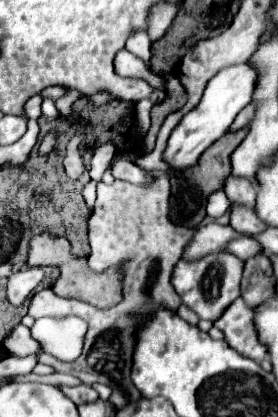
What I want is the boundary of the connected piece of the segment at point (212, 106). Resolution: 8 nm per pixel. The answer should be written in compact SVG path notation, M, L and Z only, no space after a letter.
M242 62L242 64L232 64L232 66L222 68L208 82L204 96L202 96L202 102L182 118L182 122L178 124L178 128L174 128L174 132L168 140L164 160L170 164L170 168L176 168L176 170L190 168L192 164L196 164L200 154L210 144L214 144L220 136L224 136L228 132L236 114L252 100L256 80L258 80L258 70L250 62Z

